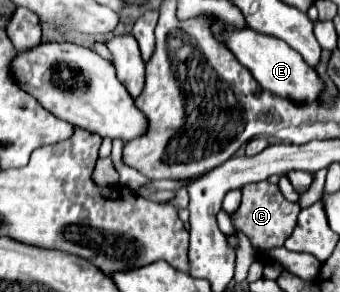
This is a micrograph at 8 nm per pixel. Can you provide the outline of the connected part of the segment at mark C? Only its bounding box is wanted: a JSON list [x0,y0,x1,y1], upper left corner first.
[232,181,300,253]

